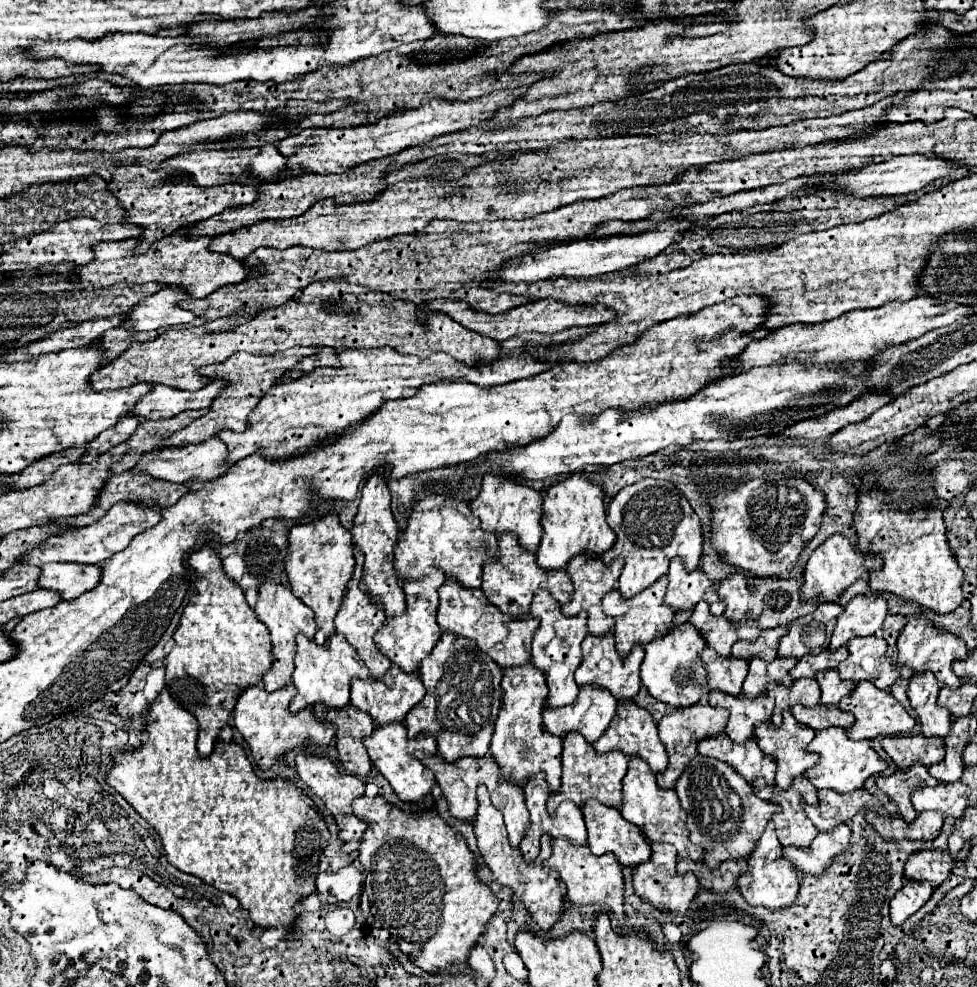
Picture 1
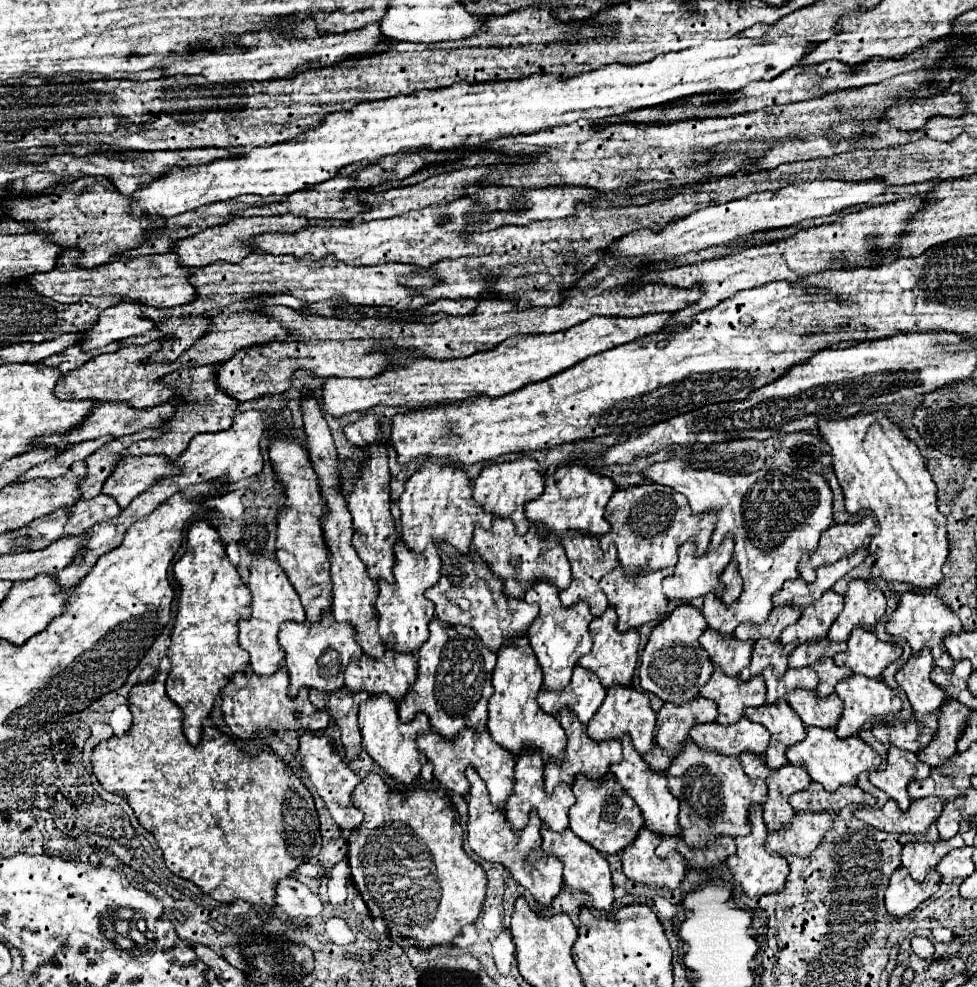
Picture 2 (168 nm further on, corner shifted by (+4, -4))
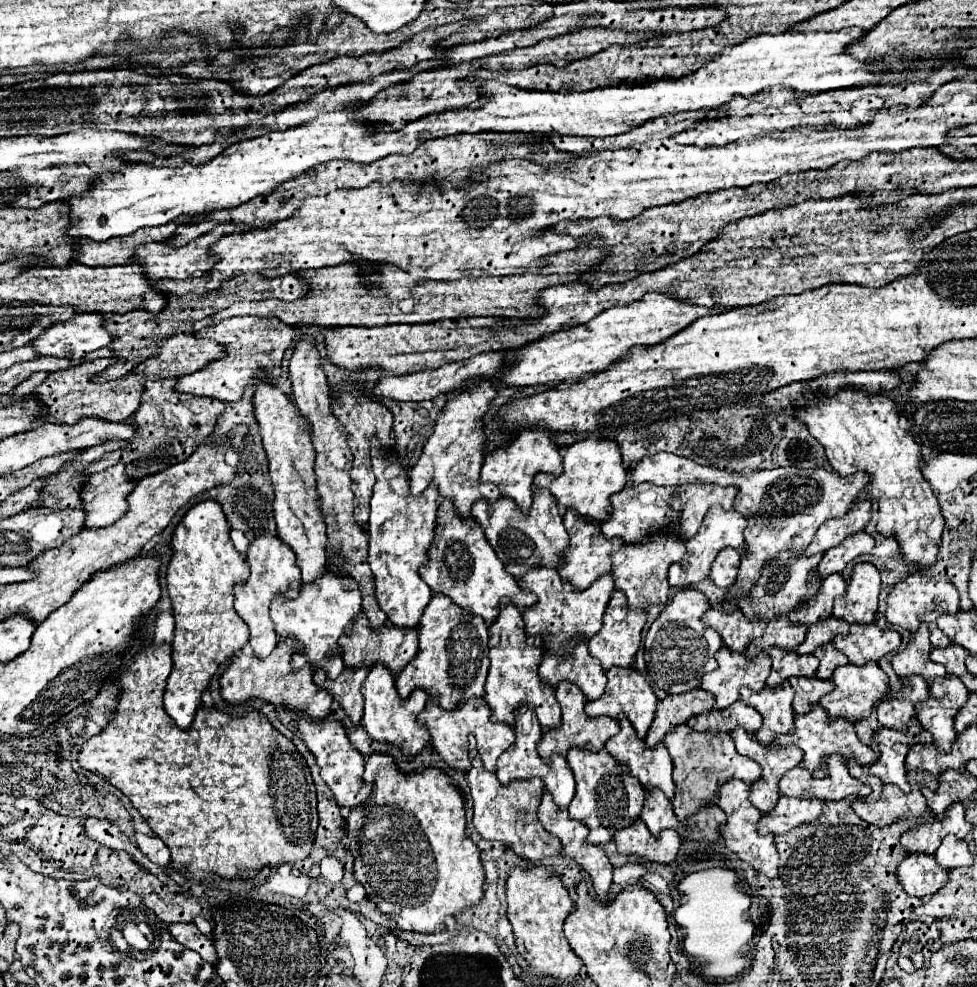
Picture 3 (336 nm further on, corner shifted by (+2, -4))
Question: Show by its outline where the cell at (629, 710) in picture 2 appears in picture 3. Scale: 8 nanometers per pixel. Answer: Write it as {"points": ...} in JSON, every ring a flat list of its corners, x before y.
{"points":[[614,666,610,668,608,674,608,684,606,684,606,690,600,698,596,700,588,700,586,702,586,714,588,716,610,716,610,718,616,718,620,712,624,712,628,716,628,720,632,722,632,726,636,728,638,732,638,738,644,738,652,720,654,720,654,712,656,712,656,704,658,704,658,698,652,690,652,686,646,682,646,678,636,670,636,668,620,668,620,666]]}

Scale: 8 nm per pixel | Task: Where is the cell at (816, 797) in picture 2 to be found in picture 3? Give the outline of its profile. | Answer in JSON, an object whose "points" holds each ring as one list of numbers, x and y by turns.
{"points":[[830,754,822,760,822,768,826,770,826,778,814,778,804,766,796,766,790,772,786,772,786,776,782,776,780,780,780,792,788,794,788,796,798,796,798,798,820,798,820,800,842,800,842,798,856,798,858,790,860,790,860,782,856,778,852,778,848,774,848,766,844,762,842,756,838,754]]}

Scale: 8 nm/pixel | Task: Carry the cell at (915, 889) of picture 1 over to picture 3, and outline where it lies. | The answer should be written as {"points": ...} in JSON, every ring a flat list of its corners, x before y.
{"points":[[910,854,898,866,898,880,906,894,922,898,936,894,948,880,948,870,942,868,932,854]]}

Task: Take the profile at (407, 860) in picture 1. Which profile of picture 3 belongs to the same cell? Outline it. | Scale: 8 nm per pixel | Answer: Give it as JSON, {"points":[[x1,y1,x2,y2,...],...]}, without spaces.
{"points":[[372,754,366,758,364,780,372,784,366,804,350,810,346,834,350,852,354,854,354,876,366,888,368,896,392,916,402,930,432,934,446,916,454,916,484,896,484,868,478,846,466,836,464,798,452,778,438,768,428,766,422,772,404,774,388,754]]}

